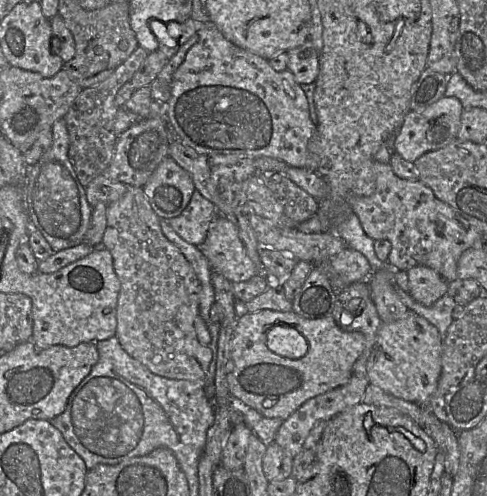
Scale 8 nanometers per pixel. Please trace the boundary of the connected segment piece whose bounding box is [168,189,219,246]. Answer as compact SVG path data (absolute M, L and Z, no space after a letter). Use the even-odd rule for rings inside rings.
M195 189L183 212L168 222L186 242L199 246L207 236L211 221L218 215L216 206Z

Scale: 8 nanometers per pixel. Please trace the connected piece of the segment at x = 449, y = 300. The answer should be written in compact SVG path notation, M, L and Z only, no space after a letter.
M397 288L397 293L408 310L415 312L434 325L442 338L445 338L448 327L453 322L452 312L457 303L449 294L443 295L432 306L426 307L415 301L408 292Z

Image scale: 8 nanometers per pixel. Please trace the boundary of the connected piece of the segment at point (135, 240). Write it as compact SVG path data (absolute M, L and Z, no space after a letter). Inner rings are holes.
M129 186L126 193L118 200L107 206L107 226L103 235L102 246L107 248L113 257L114 270L120 280L120 293L117 303L117 327L116 337L122 348L134 359L149 369L153 374L175 380L188 380L205 382L206 374L212 360L212 351L208 346L201 344L198 340L194 327L195 318L199 315L199 294L201 283L191 266L180 249L167 239L161 229L160 217L152 209L143 187Z

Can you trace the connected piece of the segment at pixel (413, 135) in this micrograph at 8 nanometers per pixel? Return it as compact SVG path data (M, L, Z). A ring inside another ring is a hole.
M442 96L422 111L409 110L394 138L394 153L398 153L407 161L414 162L425 152L445 147L457 139L463 110L459 99L447 96Z

